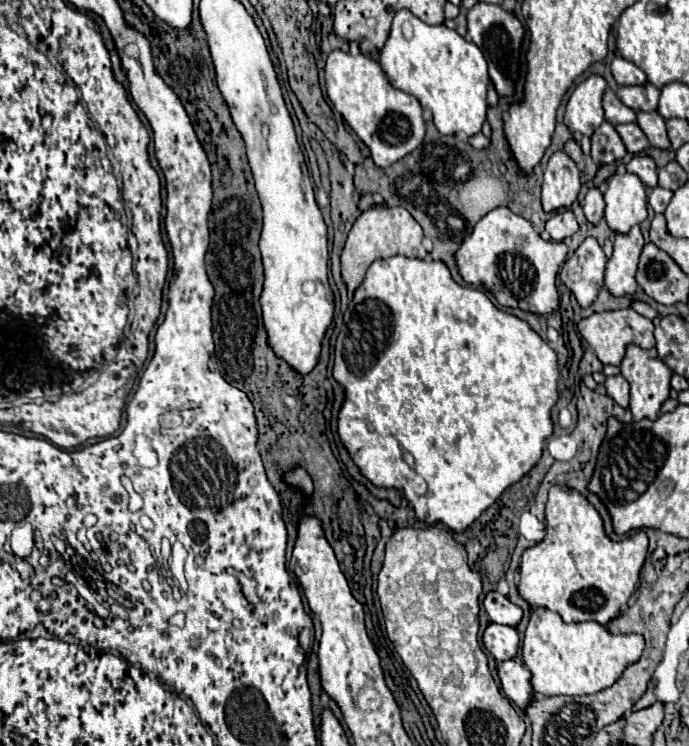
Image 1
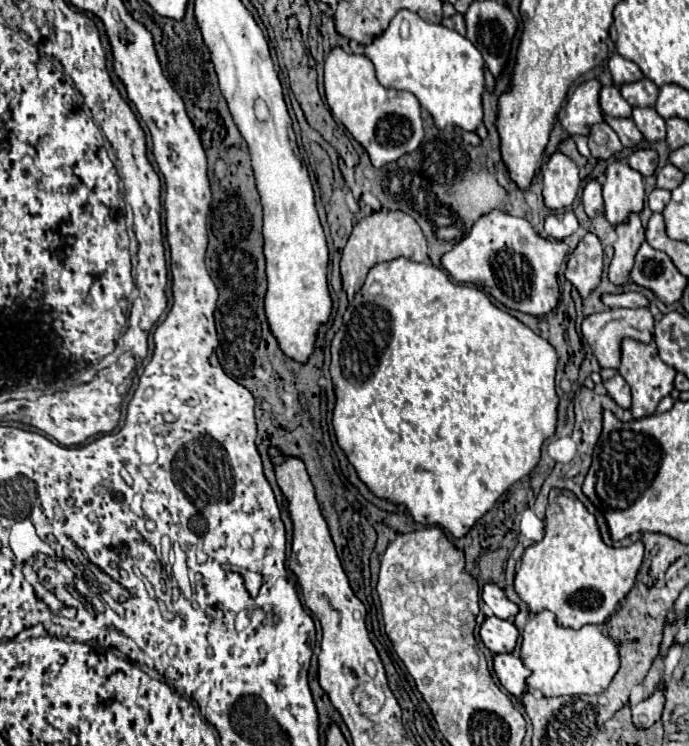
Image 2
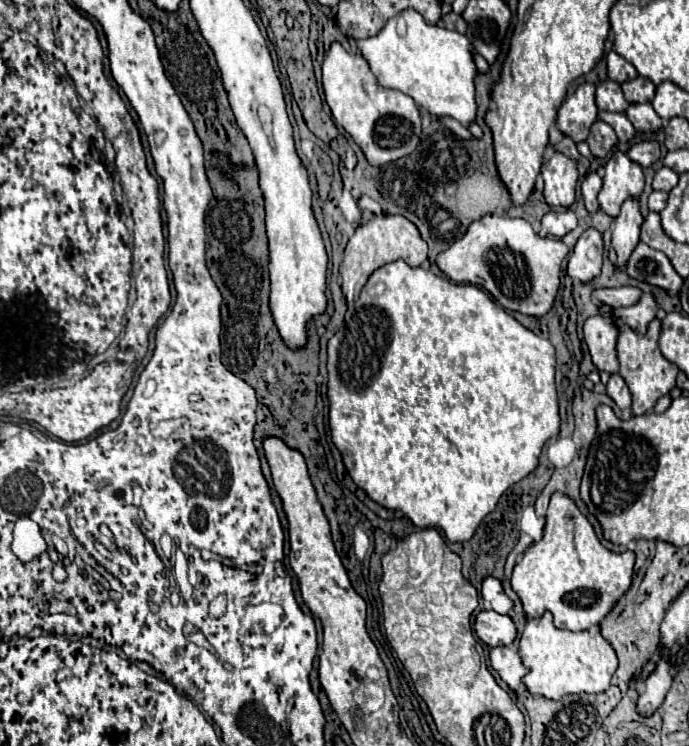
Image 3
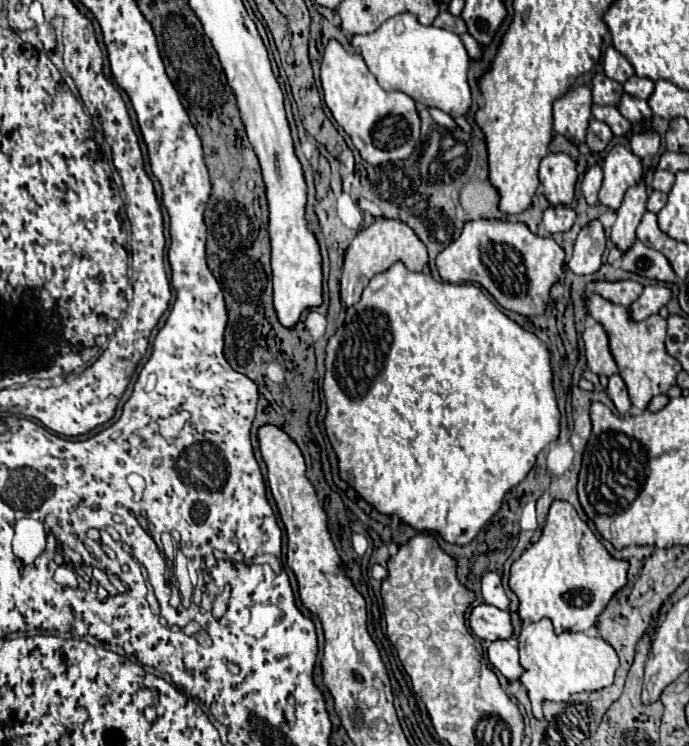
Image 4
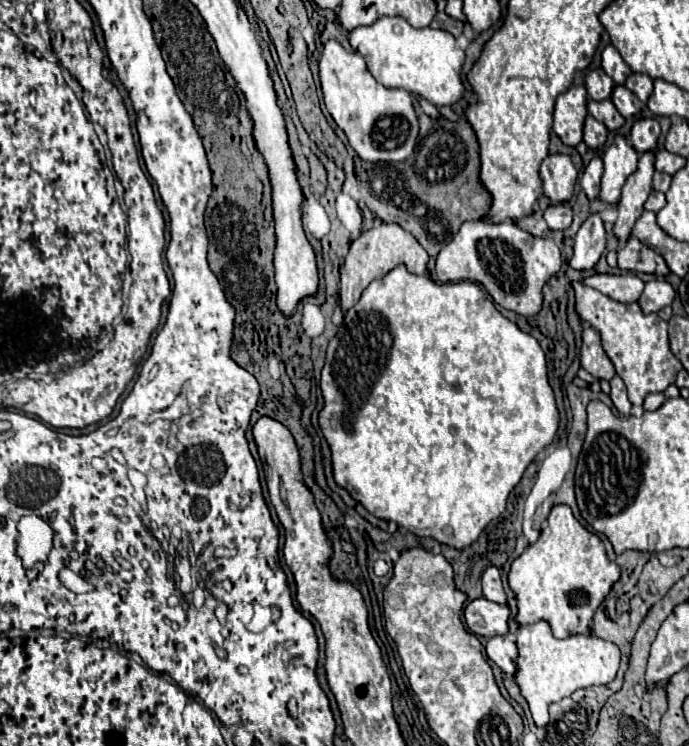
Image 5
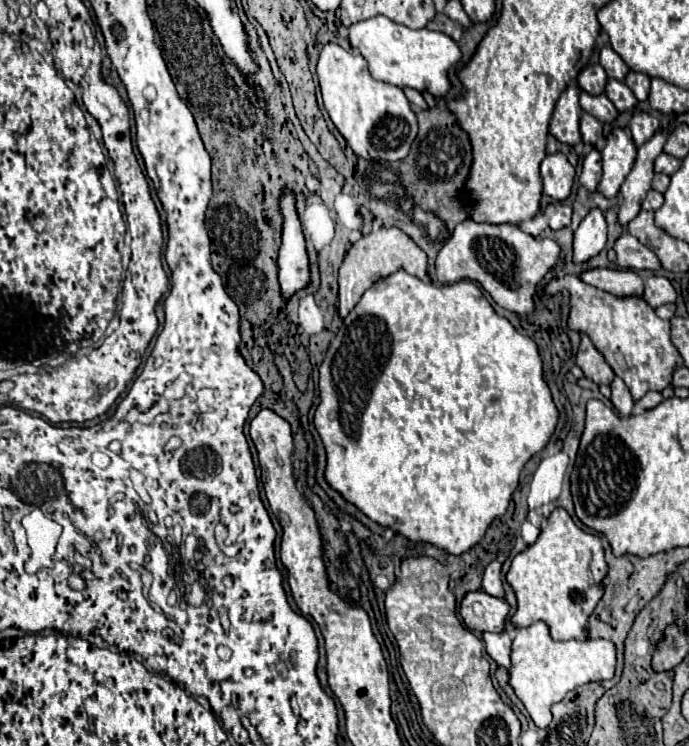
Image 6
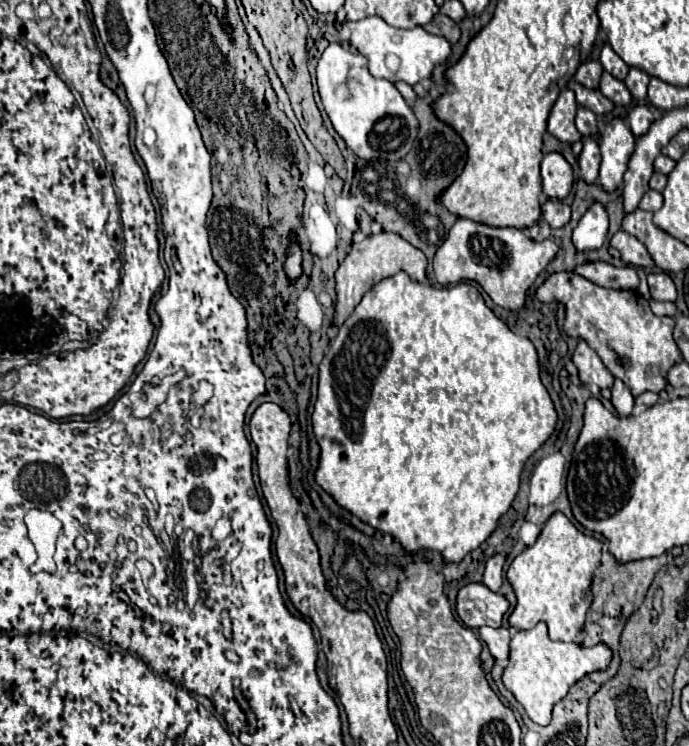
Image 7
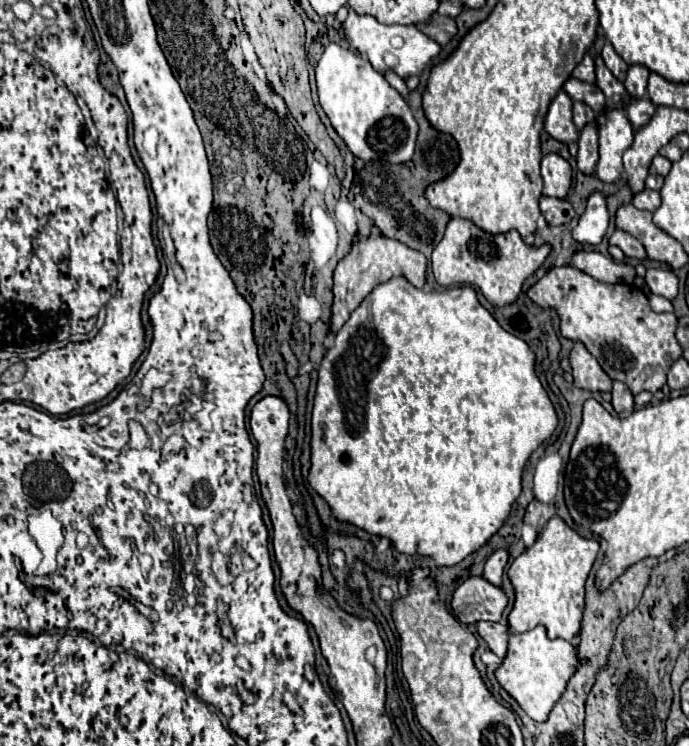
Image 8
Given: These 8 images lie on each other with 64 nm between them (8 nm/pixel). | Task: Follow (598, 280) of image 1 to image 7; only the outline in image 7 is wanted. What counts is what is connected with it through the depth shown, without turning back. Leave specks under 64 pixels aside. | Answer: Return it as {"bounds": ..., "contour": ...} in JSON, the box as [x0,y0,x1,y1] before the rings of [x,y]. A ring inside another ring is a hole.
{"bounds":[572,204,608,252],"contour":[[[592,204],[590,210],[580,218],[578,226],[574,228],[572,242],[576,246],[576,252],[588,252],[598,250],[608,234],[608,214],[602,204]]]}

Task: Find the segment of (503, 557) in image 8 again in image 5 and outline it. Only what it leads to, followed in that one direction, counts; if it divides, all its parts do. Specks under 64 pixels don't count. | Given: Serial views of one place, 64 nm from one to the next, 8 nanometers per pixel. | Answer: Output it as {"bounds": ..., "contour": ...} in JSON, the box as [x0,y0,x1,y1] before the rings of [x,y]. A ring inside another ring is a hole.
{"bounds":[482,566,506,604],"contour":[[[490,566],[482,574],[482,590],[484,590],[486,600],[492,600],[496,604],[506,604],[506,594],[502,590],[502,580],[500,580],[500,570],[496,566]]]}

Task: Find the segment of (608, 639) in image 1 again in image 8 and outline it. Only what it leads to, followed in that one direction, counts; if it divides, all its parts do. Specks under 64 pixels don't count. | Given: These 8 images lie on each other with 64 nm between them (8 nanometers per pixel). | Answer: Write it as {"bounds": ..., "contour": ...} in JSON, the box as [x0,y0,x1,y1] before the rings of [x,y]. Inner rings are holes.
{"bounds":[496,626,584,722],"contour":[[[536,626],[534,630],[522,634],[510,634],[508,654],[496,670],[496,678],[532,720],[546,722],[552,706],[564,694],[568,680],[582,664],[584,660],[578,658],[576,646],[566,640],[550,640],[546,636],[546,628]]]}

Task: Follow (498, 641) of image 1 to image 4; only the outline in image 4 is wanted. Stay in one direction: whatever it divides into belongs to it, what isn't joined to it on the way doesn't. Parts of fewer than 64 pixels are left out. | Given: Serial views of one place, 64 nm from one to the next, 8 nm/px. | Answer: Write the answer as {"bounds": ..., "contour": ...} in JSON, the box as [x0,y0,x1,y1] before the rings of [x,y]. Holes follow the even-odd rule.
{"bounds":[470,604,512,642],"contour":[[[488,604],[474,606],[470,614],[470,628],[478,638],[486,642],[508,640],[512,636],[510,614],[504,610],[498,610],[496,606],[488,606]]]}

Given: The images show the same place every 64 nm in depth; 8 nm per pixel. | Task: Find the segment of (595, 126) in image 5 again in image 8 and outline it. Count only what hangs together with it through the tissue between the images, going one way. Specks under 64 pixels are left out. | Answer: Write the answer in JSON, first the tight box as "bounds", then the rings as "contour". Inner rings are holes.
{"bounds":[574,102,594,128],"contour":[[[574,102],[574,124],[576,128],[584,128],[584,124],[592,124],[594,122],[594,112],[592,108],[588,108],[586,104]]]}

